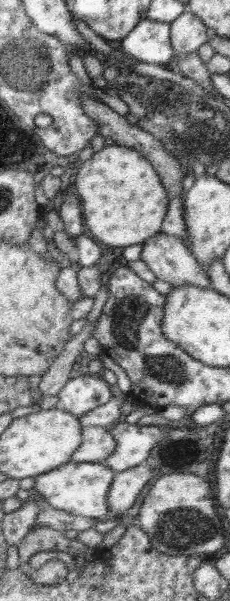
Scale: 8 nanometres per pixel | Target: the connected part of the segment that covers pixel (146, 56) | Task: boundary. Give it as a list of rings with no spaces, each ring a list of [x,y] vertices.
[[[143,19],[121,40],[122,50],[137,62],[170,66],[174,55],[170,39],[171,23]]]

